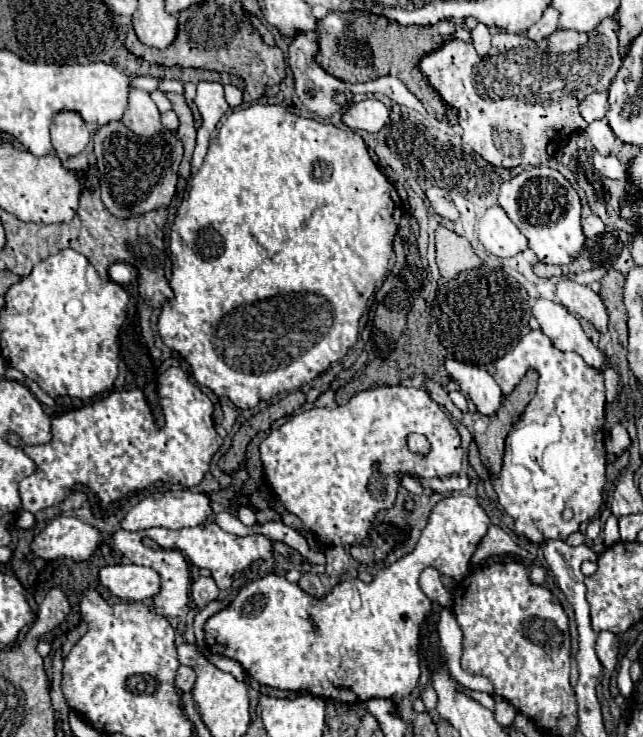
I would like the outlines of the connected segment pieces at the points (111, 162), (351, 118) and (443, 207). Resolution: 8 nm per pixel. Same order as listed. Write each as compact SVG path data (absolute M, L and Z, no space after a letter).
M122 122L104 124L92 134L102 202L114 216L132 218L170 204L176 194L178 166L184 152L184 144L176 136L174 130L162 130L158 140L142 140L142 136L134 136Z
M362 100L342 110L342 122L352 130L378 132L388 120L388 108L380 100Z
M436 186L428 188L426 190L426 198L430 200L430 206L434 208L436 214L440 214L440 216L444 216L448 220L458 220L460 214L458 214L452 198L448 196L448 192L444 188L436 188Z

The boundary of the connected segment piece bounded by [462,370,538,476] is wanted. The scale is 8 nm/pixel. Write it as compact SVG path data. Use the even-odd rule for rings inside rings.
M530 370L526 372L526 376L520 380L520 384L516 384L516 388L512 390L512 394L504 396L498 412L494 416L480 416L478 412L476 414L462 414L462 424L472 432L474 436L474 442L478 446L478 452L480 452L480 460L482 464L488 468L488 472L492 476L496 476L502 468L502 456L504 456L504 440L506 440L506 434L508 430L512 428L514 420L522 414L524 406L532 400L534 392L536 392L536 386L538 386L538 372Z

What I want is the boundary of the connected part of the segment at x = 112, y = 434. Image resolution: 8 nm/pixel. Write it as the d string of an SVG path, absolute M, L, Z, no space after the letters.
M168 368L164 374L158 376L158 396L160 396L160 406L166 414L166 428L160 428L156 424L150 404L144 396L142 388L138 388L138 386L130 388L130 390L106 394L84 408L73 409L53 417L50 442L24 448L26 456L30 456L36 464L36 472L22 478L22 482L20 482L22 508L36 514L38 510L56 506L56 494L60 498L64 498L64 496L68 496L68 490L76 484L90 488L90 492L98 498L100 510L108 510L108 506L114 506L116 502L142 492L144 488L148 488L148 484L154 484L156 480L162 480L168 484L182 484L184 488L198 486L210 470L212 456L220 450L220 446L224 442L218 436L218 432L214 430L212 402L208 396L202 394L202 390L198 386L194 386L188 380L188 376L182 368Z

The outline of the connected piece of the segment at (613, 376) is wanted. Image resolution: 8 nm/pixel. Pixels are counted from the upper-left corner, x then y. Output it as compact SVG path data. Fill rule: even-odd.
M606 368L602 374L604 374L604 382L606 382L606 400L614 402L614 398L616 398L616 384L618 384L618 372L614 368Z

